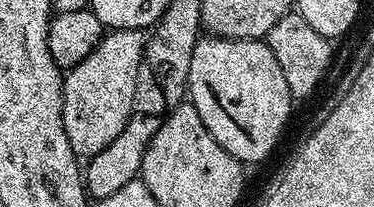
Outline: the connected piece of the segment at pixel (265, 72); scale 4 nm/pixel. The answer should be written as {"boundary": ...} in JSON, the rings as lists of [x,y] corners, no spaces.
{"boundary":[[[216,37],[198,38],[195,45],[195,53],[191,53],[191,73],[189,74],[189,89],[187,92],[188,102],[195,105],[199,117],[203,117],[203,125],[207,125],[207,133],[231,153],[233,159],[238,159],[243,165],[249,163],[261,163],[277,147],[277,142],[281,139],[281,134],[285,131],[285,126],[289,123],[289,114],[293,111],[295,100],[293,94],[287,89],[287,81],[283,78],[283,69],[279,69],[279,61],[275,61],[275,53],[271,53],[268,42],[259,39],[218,39]]]}

